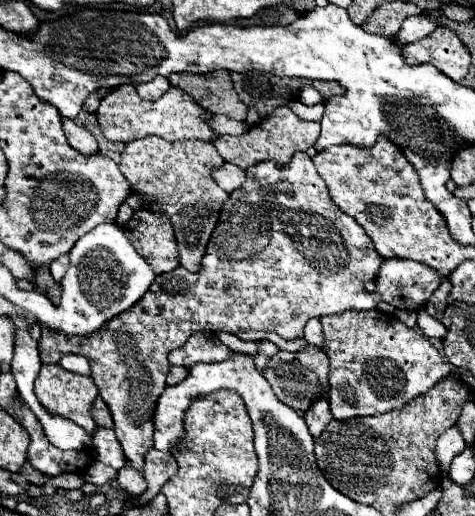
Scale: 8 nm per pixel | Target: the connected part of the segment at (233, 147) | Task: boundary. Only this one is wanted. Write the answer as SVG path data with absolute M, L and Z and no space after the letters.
M280 106L276 114L268 114L268 118L262 118L258 124L250 126L250 130L246 130L242 136L220 136L218 140L214 140L214 146L226 162L240 168L254 166L262 160L276 160L278 164L288 164L296 152L306 152L310 146L314 146L318 134L320 124L304 122L288 106Z

